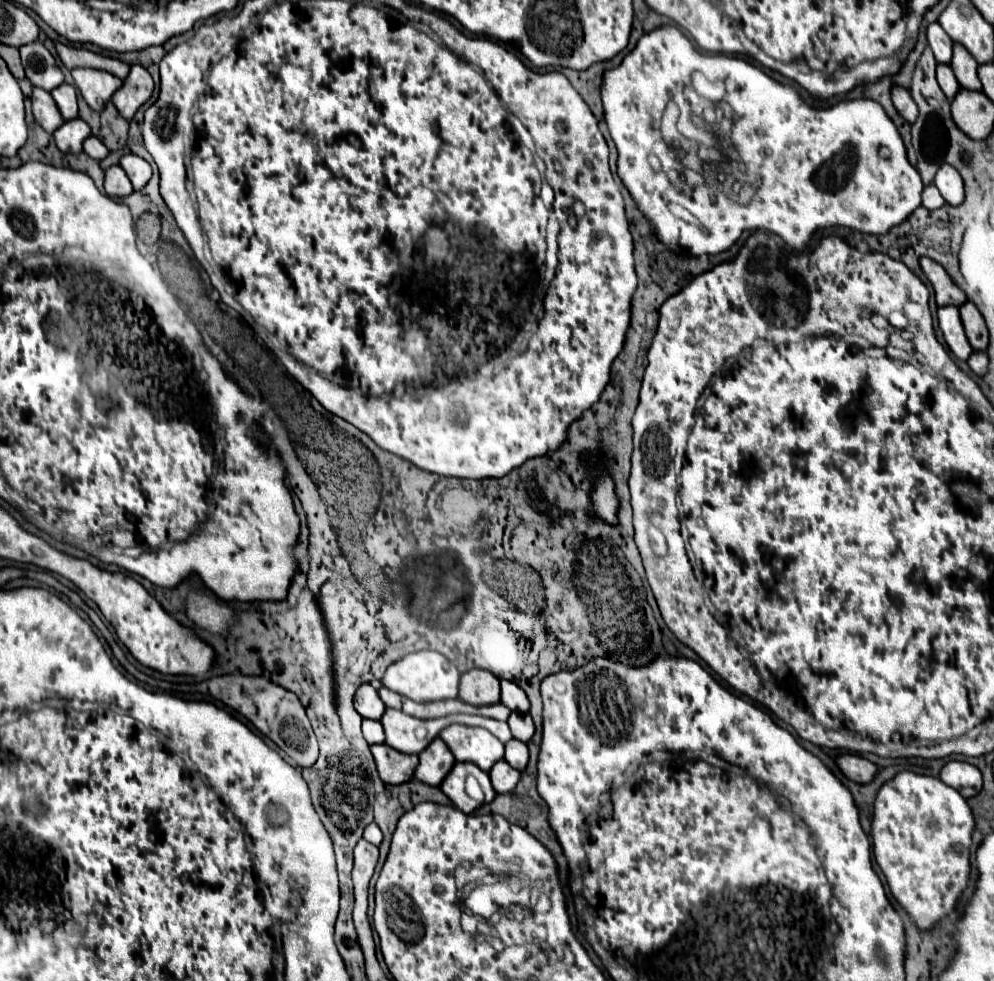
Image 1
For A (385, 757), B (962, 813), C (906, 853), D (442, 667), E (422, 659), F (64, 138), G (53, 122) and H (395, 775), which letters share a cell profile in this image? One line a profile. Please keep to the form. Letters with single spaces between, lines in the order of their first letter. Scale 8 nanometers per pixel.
A H
B C
D E
F
G

